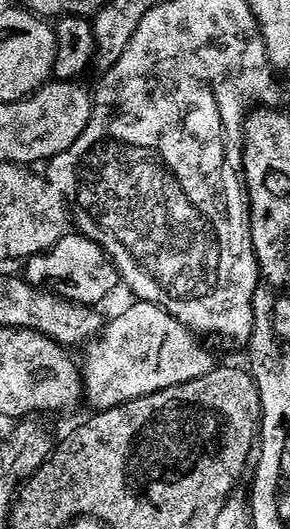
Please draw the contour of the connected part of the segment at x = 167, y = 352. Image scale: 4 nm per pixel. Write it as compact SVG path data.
M138 301L120 317L109 320L97 338L85 348L86 356L80 359L85 406L90 406L94 411L107 411L109 407L116 407L129 399L144 397L148 393L156 393L160 389L168 389L184 381L204 377L204 373L216 366L216 359L201 342L205 343L195 332L188 330L175 315L167 313L165 308L157 303Z

